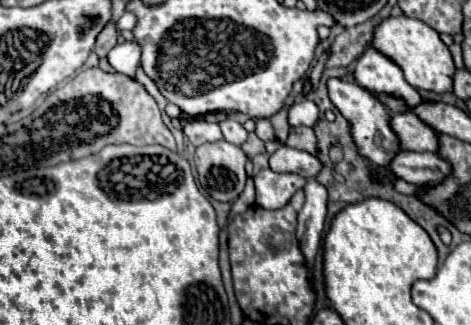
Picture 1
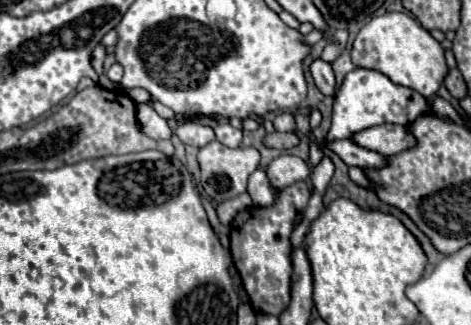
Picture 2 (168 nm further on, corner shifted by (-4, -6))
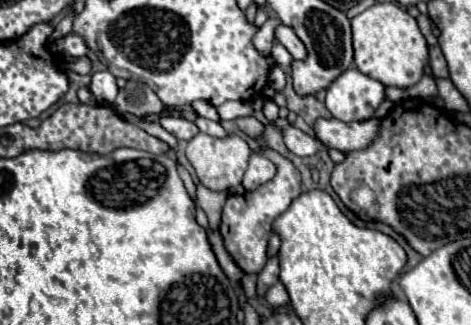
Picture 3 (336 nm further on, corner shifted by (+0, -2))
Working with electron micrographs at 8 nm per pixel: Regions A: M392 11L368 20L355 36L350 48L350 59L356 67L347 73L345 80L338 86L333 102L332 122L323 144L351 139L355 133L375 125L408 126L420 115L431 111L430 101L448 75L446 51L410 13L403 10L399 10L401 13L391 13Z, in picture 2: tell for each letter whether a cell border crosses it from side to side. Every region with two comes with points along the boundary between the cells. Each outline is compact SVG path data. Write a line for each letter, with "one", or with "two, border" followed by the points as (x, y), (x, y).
A: two, border (356, 66), (375, 68), (398, 84), (420, 92), (429, 102)

